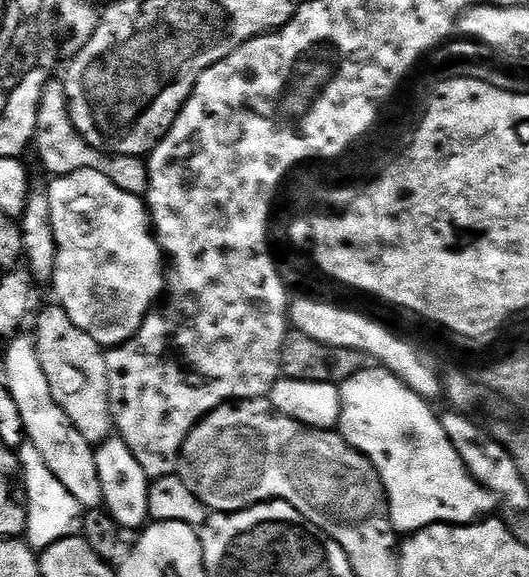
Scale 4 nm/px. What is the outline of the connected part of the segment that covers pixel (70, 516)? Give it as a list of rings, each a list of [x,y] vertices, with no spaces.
[[[28,440],[17,447],[18,464],[20,467],[20,481],[26,491],[26,532],[25,541],[35,551],[41,552],[56,544],[57,541],[77,535],[82,528],[84,513],[76,496],[52,476],[52,468],[44,464],[44,456]]]

